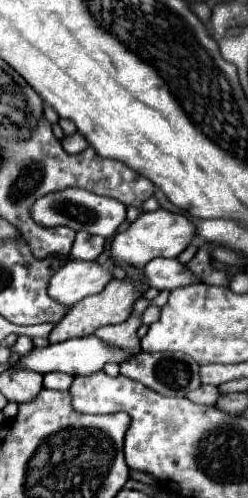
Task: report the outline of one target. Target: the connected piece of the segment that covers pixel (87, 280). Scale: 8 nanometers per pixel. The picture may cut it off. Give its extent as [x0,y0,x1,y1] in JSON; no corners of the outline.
[48,260,112,308]

